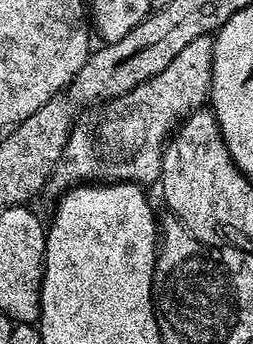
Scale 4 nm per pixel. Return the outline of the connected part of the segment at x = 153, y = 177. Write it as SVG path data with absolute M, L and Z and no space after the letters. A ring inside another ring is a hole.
M206 36L191 40L161 74L151 76L142 86L131 94L124 94L104 103L105 111L94 122L78 121L69 134L65 151L53 169L51 186L57 192L65 192L81 184L104 184L107 182L135 182L138 186L148 187L148 182L156 183L161 176L161 161L165 144L169 141L179 123L188 118L195 110L206 105L209 85L213 83L213 38Z

